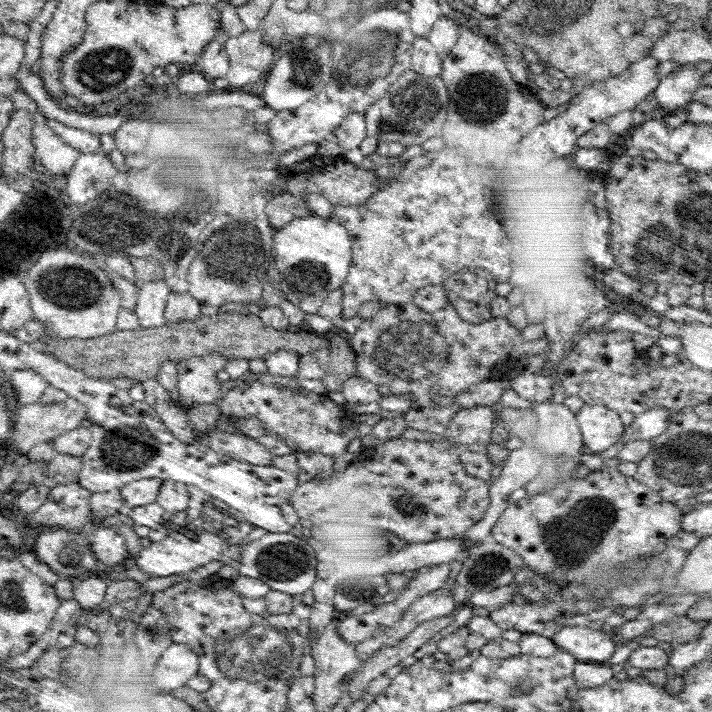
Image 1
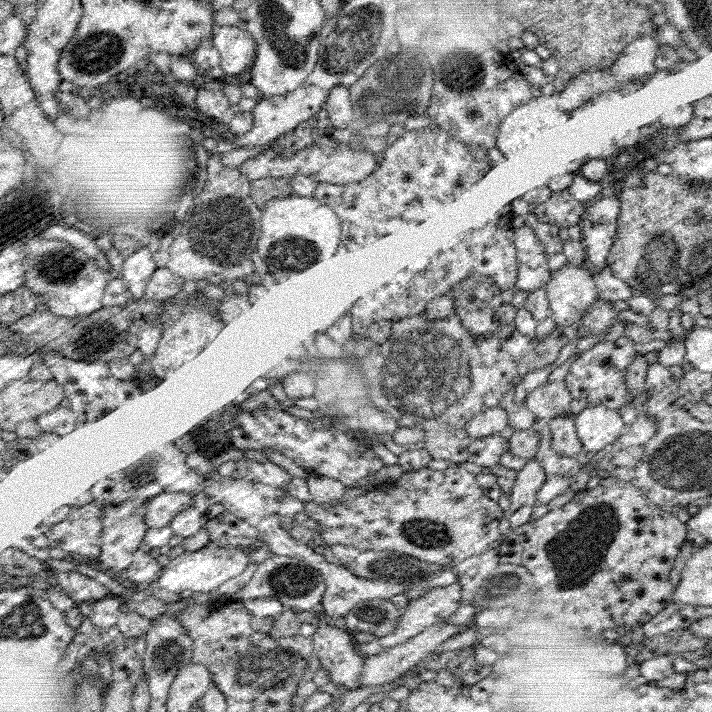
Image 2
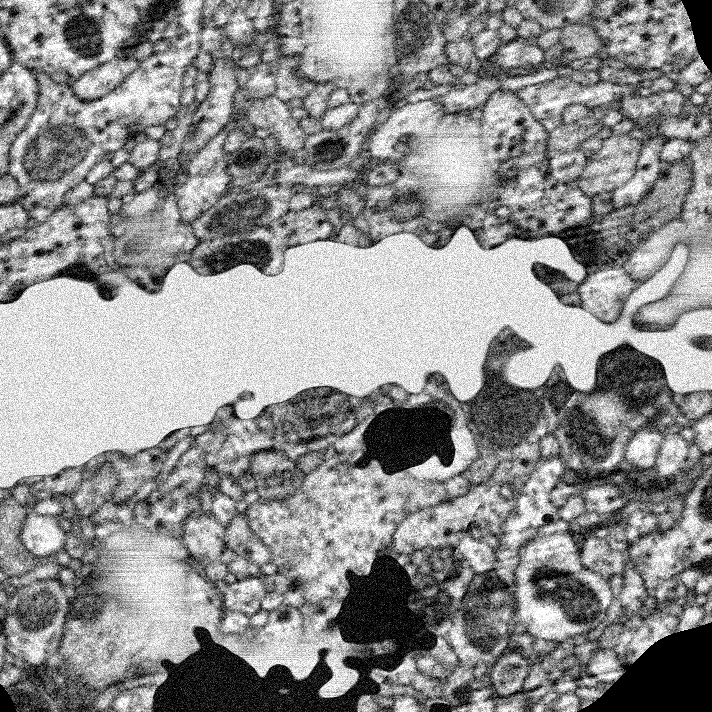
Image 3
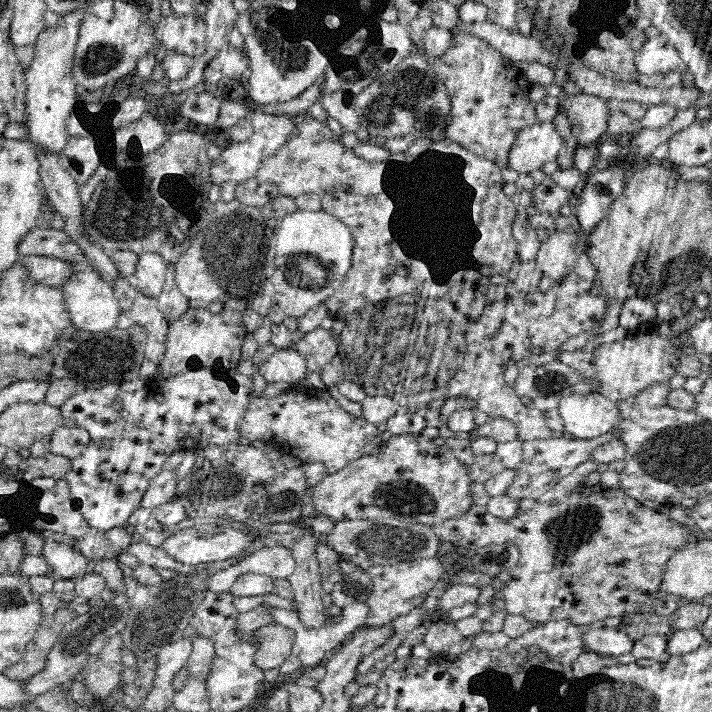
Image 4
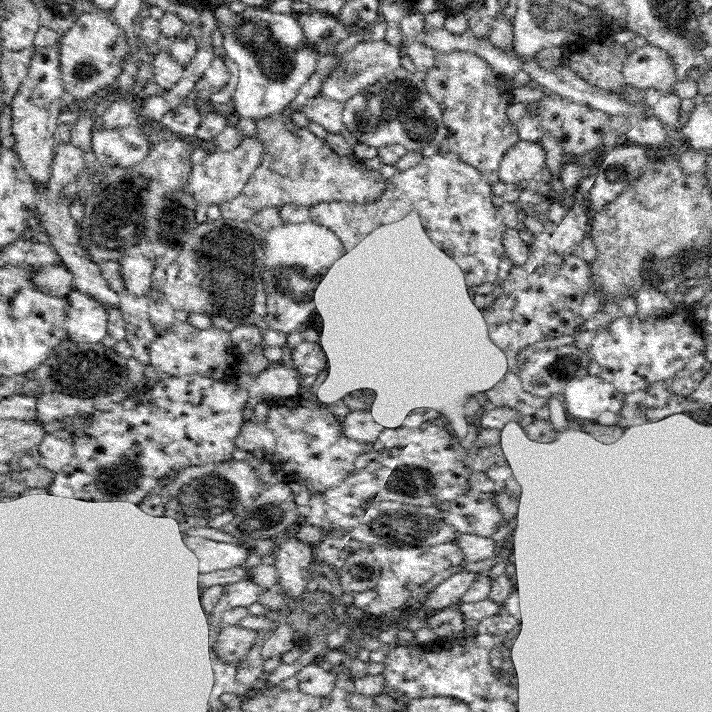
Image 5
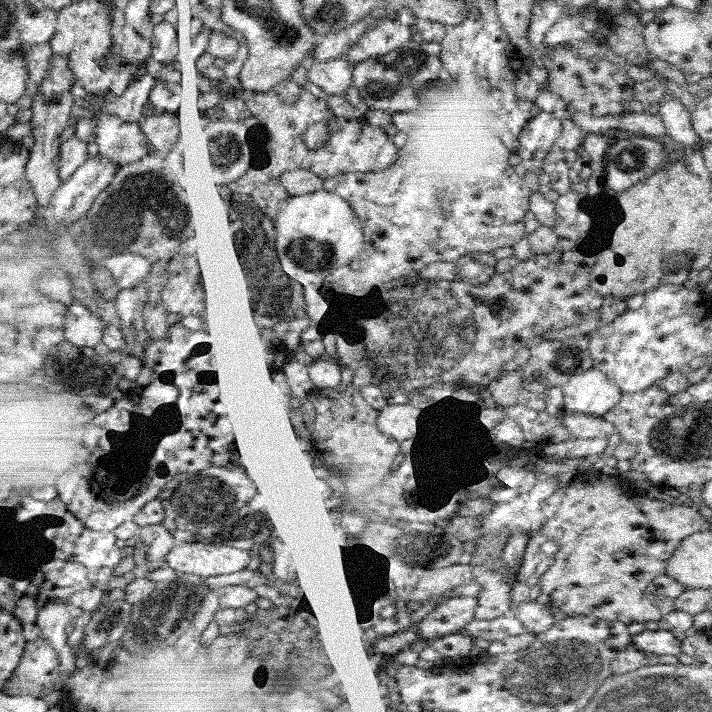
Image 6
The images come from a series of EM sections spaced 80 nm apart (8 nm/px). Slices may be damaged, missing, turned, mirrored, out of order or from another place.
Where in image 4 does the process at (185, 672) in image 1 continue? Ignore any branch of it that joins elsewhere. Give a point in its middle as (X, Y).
(173, 659)

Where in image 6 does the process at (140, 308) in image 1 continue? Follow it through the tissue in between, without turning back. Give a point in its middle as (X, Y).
(131, 271)

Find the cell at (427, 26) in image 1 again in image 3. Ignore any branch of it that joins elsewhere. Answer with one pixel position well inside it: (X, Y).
(472, 705)

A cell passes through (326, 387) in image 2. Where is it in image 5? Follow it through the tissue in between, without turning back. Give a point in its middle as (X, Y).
(310, 358)

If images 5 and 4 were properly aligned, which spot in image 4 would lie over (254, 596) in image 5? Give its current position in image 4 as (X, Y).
(264, 583)

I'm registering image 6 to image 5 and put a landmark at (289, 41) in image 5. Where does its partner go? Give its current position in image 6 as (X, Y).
(300, 14)

